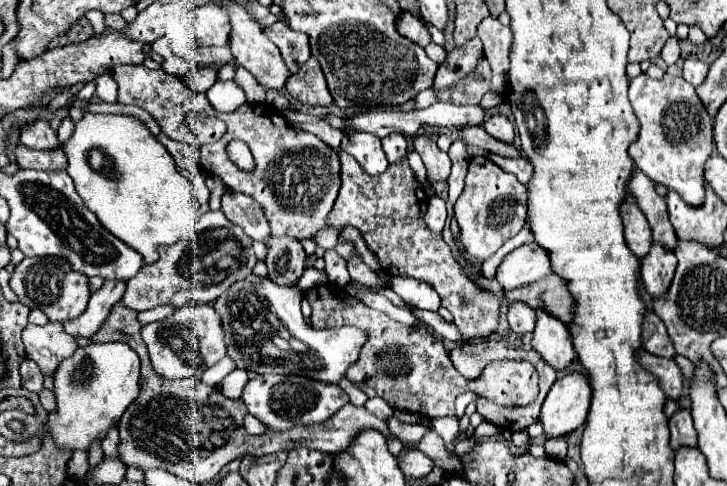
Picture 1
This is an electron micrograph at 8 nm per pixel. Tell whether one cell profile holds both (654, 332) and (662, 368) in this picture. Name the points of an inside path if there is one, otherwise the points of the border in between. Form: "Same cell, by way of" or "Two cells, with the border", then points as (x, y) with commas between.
Two cells, with the border (644, 349), (653, 356), (660, 356), (663, 358), (673, 359)

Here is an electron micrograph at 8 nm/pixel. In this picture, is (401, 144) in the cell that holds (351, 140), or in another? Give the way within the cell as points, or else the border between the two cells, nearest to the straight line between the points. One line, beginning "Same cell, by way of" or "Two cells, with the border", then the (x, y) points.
Two cells, with the border (382, 139), (382, 147), (385, 151), (387, 160), (390, 162), (390, 164)

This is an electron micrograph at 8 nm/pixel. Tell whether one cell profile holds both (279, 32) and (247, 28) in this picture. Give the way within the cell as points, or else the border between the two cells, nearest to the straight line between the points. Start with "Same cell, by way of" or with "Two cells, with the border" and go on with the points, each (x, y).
Two cells, with the border (263, 29), (265, 36), (268, 36), (269, 40), (282, 52), (283, 60), (290, 68), (292, 74)

